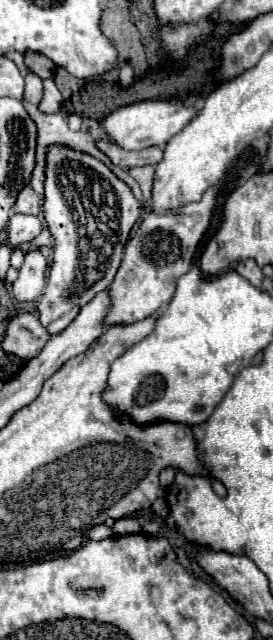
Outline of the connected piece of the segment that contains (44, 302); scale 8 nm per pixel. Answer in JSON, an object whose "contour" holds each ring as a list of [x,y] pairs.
{"contour":[[[50,146],[44,188],[44,216],[54,238],[54,258],[46,290],[38,300],[38,316],[50,334],[58,334],[82,306],[112,284],[128,234],[140,216],[140,204],[102,162],[62,146]]]}

